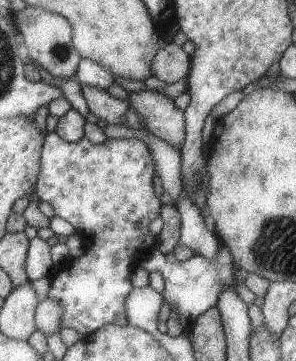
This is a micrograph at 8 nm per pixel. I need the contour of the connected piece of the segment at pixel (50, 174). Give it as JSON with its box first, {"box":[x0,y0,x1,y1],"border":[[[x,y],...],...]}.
{"box":[37,132,161,337],"border":[[[48,132],[44,138],[41,152],[41,171],[37,176],[37,192],[41,201],[49,202],[55,214],[73,225],[83,236],[85,254],[76,261],[54,269],[50,278],[48,298],[61,302],[65,312],[62,318],[63,327],[77,330],[81,337],[91,335],[108,324],[127,325],[125,316],[125,298],[133,290],[131,286],[131,264],[135,264],[135,252],[145,248],[149,234],[149,222],[159,217],[161,200],[153,188],[152,152],[137,137],[128,139],[107,138],[101,144],[93,144],[87,138],[79,142],[65,142],[57,133]]]}

